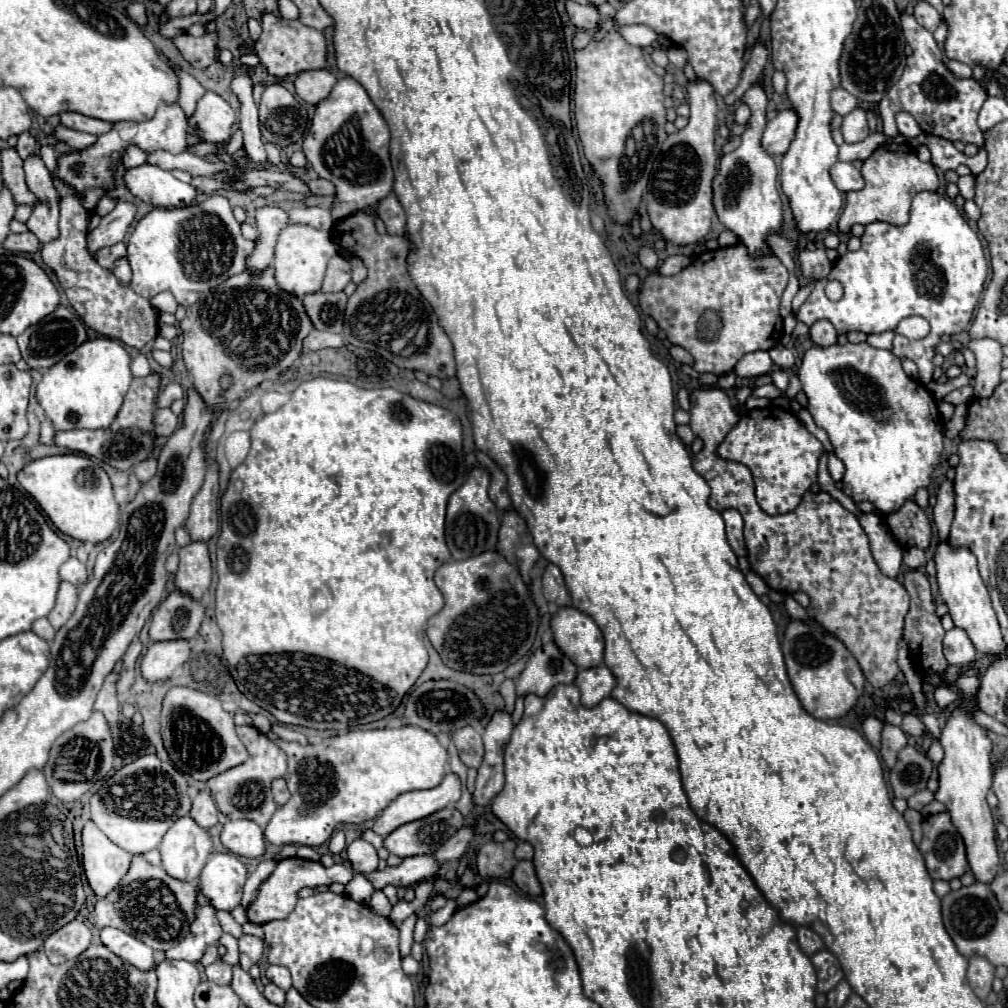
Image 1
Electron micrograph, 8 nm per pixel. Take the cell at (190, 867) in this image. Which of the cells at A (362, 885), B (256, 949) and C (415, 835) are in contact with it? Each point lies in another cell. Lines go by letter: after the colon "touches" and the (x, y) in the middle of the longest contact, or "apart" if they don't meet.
A: apart
B: apart
C: apart

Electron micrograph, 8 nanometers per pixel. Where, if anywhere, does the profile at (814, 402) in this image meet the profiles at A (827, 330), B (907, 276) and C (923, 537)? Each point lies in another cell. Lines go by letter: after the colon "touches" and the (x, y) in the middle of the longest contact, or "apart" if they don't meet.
A: touches (825, 346)
B: touches (896, 355)
C: touches (899, 507)

